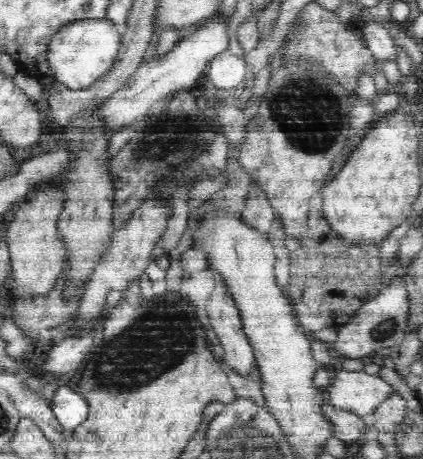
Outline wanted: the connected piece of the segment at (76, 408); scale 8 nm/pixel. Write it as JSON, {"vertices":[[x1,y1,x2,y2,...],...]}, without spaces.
{"vertices":[[67,384,55,389,50,407,63,430,73,431,88,417,87,401]]}

